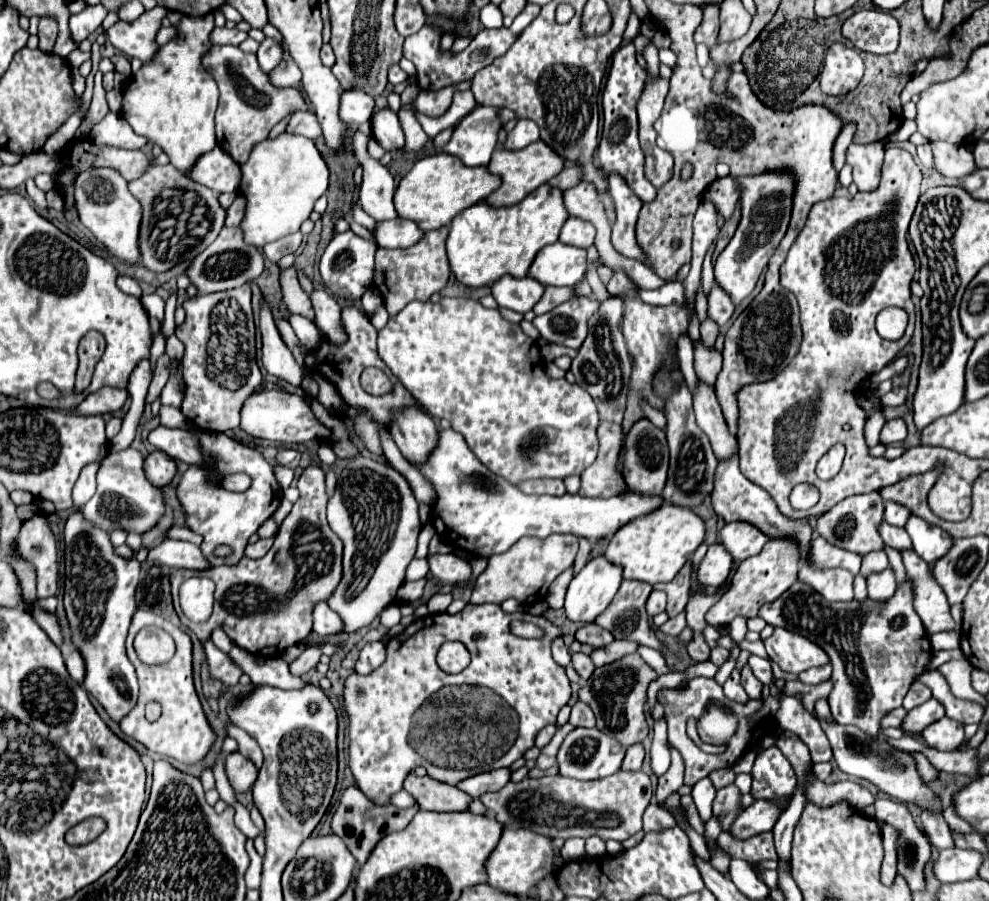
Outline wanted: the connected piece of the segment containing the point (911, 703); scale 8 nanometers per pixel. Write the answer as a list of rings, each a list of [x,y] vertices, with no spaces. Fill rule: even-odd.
[[[914,682],[914,684],[910,686],[910,690],[908,690],[908,694],[904,696],[904,704],[902,704],[902,706],[904,706],[906,710],[912,710],[912,708],[924,704],[924,702],[930,700],[930,698],[932,698],[930,688],[924,686],[924,684],[920,684],[920,682]]]

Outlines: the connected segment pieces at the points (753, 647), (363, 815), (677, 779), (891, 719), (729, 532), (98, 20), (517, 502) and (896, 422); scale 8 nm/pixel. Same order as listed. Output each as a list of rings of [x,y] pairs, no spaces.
[[[745,639],[739,644],[739,646],[741,650],[748,650],[751,654],[755,654],[769,660],[769,656],[765,650],[765,646],[762,640],[758,640],[756,642],[748,642]]]
[[[352,786],[352,788],[344,790],[344,794],[340,798],[340,804],[338,804],[338,808],[336,808],[334,816],[332,816],[332,824],[330,826],[332,826],[332,832],[346,842],[348,850],[356,858],[356,864],[362,866],[368,860],[368,856],[374,850],[374,846],[386,834],[392,834],[396,830],[406,828],[416,812],[418,812],[418,808],[416,810],[398,810],[392,804],[390,806],[374,806],[358,788]]]
[[[672,748],[672,766],[668,768],[668,772],[662,778],[658,778],[656,802],[662,806],[664,800],[668,800],[668,796],[674,794],[674,792],[678,792],[682,786],[684,786],[684,766],[682,766],[682,758]]]
[[[898,708],[898,710],[892,710],[890,714],[888,714],[888,718],[884,718],[882,720],[882,726],[884,728],[888,728],[888,726],[894,726],[894,728],[898,728],[898,726],[902,726],[902,720],[906,718],[906,710],[904,708]]]
[[[730,522],[720,530],[720,542],[730,550],[736,562],[742,562],[748,556],[758,554],[768,542],[768,536],[748,522]]]
[[[98,4],[98,6],[88,6],[80,14],[70,16],[70,24],[68,26],[70,26],[72,40],[76,44],[80,44],[82,40],[86,40],[102,24],[102,20],[106,18],[106,14],[108,14],[108,10],[102,4]]]
[[[452,428],[440,430],[438,446],[428,454],[422,464],[412,464],[434,488],[434,526],[438,530],[438,518],[446,526],[446,534],[458,542],[458,546],[474,556],[490,558],[506,552],[520,538],[546,538],[550,534],[574,534],[598,542],[612,538],[628,522],[642,518],[662,506],[662,496],[650,496],[640,492],[626,492],[612,498],[586,498],[580,494],[564,496],[534,496],[524,494],[518,486],[498,478],[482,462],[476,460],[464,438]]]
[[[892,418],[884,424],[880,432],[880,442],[882,444],[896,444],[906,438],[906,422],[902,418]]]

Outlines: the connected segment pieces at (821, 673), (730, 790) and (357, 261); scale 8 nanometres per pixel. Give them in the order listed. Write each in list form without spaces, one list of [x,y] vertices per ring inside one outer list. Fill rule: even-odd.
[[[824,664],[820,668],[808,668],[808,670],[800,672],[798,680],[804,684],[818,684],[818,682],[830,678],[830,672],[832,672],[832,664]]]
[[[730,784],[726,788],[720,788],[718,794],[716,794],[716,800],[714,800],[714,814],[720,816],[722,820],[722,826],[724,826],[724,832],[728,832],[730,824],[734,822],[734,818],[738,816],[740,808],[738,808],[738,798],[740,798],[740,790]]]
[[[352,230],[336,234],[328,248],[324,250],[320,258],[320,274],[324,278],[324,284],[330,288],[330,292],[344,300],[344,302],[358,302],[362,300],[364,292],[374,282],[374,252],[376,246],[356,236]]]

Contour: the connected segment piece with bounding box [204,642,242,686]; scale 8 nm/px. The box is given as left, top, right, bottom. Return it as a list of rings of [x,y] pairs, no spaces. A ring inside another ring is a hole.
[[[206,642],[204,650],[206,650],[206,662],[208,662],[210,676],[222,682],[224,686],[236,686],[238,678],[242,676],[242,670],[236,664],[232,664],[228,654],[220,652],[212,642]]]

